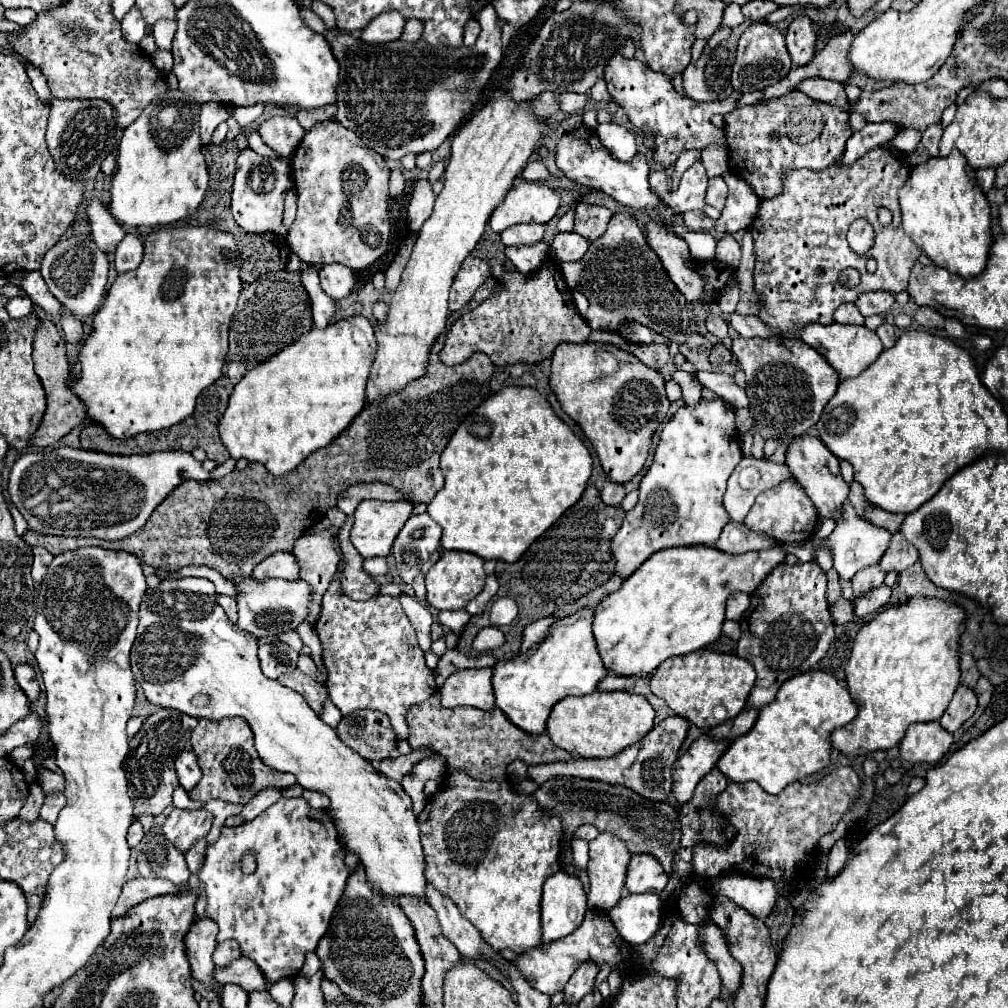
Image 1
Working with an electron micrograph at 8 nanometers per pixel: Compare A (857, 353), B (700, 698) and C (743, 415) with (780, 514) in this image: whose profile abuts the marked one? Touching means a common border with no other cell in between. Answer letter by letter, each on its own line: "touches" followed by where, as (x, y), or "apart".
A: apart
B: apart
C: apart

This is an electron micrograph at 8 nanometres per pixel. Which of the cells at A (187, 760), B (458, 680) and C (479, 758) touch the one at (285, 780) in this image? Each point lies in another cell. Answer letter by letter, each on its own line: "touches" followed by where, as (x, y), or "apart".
A: touches (200, 770)
B: apart
C: apart

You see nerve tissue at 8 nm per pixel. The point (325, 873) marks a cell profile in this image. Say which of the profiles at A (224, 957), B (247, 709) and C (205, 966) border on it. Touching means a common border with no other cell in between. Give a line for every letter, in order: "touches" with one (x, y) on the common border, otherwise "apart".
A: touches (235, 941)
B: touches (336, 830)
C: touches (217, 927)

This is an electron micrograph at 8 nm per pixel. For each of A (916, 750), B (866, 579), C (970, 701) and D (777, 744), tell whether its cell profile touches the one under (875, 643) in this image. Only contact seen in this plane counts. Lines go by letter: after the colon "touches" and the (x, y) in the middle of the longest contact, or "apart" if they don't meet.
A: touches (913, 724)
B: apart
C: touches (948, 703)
D: touches (850, 721)

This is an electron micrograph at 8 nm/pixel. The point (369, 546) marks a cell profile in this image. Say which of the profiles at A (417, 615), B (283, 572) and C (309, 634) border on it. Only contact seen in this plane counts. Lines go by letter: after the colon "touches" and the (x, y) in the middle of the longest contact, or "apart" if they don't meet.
A: apart
B: apart
C: apart

